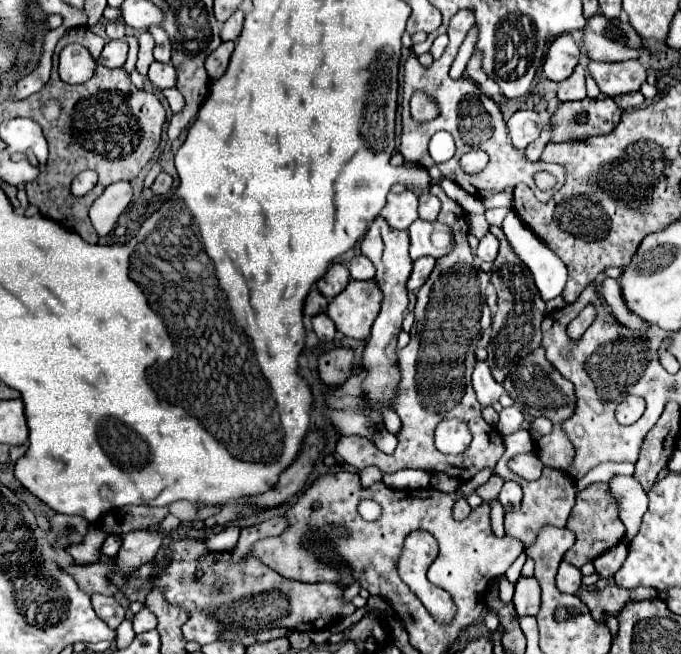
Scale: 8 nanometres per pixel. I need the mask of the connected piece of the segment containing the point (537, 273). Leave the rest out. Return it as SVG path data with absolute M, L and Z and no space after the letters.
M513 209L503 221L503 233L515 255L529 267L541 297L549 301L561 295L568 275L564 263L517 217Z

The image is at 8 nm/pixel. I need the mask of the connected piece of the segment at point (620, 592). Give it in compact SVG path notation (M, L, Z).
M619 585L613 587L605 587L603 591L591 591L585 589L583 593L579 593L581 601L587 603L587 607L591 609L591 617L599 623L605 623L607 617L619 617L619 611L623 609L623 605L627 605L629 601L639 601L639 599L655 599L657 591L649 589L649 587L637 587L637 589L623 589Z

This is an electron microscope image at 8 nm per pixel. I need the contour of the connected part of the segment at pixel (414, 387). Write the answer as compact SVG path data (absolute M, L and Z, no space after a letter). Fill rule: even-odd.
M433 185L429 191L437 195L443 203L437 221L451 227L453 249L451 253L437 259L433 273L417 291L411 341L407 347L397 349L401 383L393 403L393 411L401 417L403 423L401 431L397 433L399 445L393 455L385 455L369 439L349 435L339 439L337 453L359 471L369 465L379 467L381 473L395 473L399 469L411 467L425 471L443 471L449 477L457 477L459 481L469 481L481 469L495 467L505 451L499 431L493 425L485 423L485 419L481 417L481 405L471 385L471 373L477 363L475 349L481 335L479 321L485 307L485 287L489 283L489 275L475 265L475 257L469 249L467 213L461 209L461 205L451 201L439 185ZM451 417L465 421L473 433L471 445L461 455L443 455L433 445L433 431L437 423Z

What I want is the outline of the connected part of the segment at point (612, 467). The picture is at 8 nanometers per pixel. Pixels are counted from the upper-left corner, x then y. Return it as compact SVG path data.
M602 463L589 471L583 478L576 482L576 493L588 487L591 483L607 482L608 478L615 474L632 475L635 470L635 465L632 463Z

